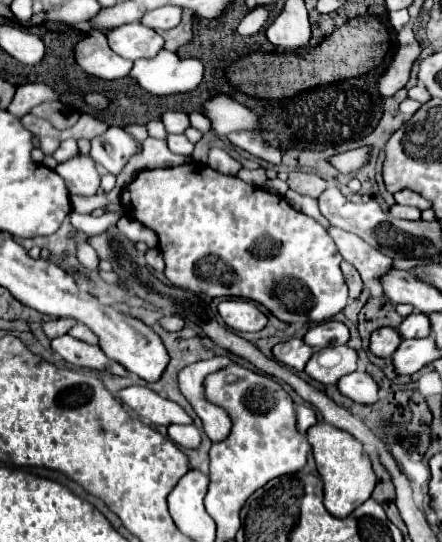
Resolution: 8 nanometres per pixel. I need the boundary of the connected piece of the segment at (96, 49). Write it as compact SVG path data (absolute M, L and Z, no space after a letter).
M90 31L76 47L74 59L82 71L92 77L114 81L130 75L132 63L118 57L106 43L106 35L102 31Z

